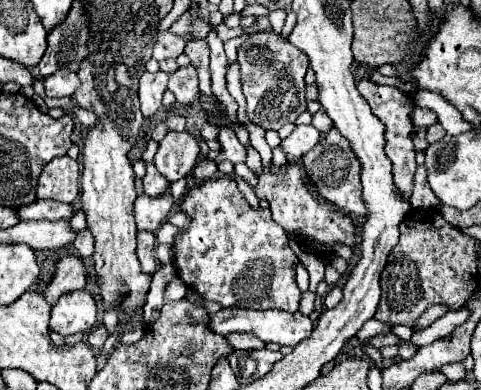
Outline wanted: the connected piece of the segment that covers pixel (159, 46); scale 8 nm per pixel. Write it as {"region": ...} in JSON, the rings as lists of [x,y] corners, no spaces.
{"region":[[[167,30],[167,32],[159,32],[159,34],[157,34],[157,42],[155,42],[155,46],[153,46],[153,58],[155,58],[155,60],[177,58],[177,56],[183,52],[183,48],[185,48],[187,42],[189,42],[189,40],[183,40],[183,38],[179,38],[179,36],[171,34],[169,30]]]}

